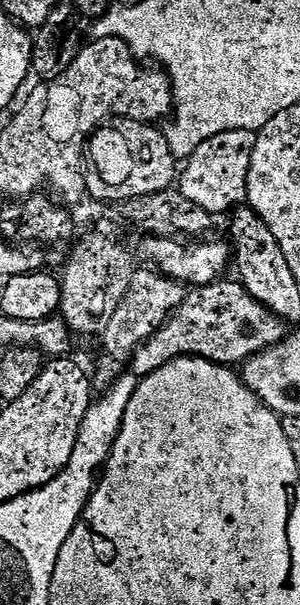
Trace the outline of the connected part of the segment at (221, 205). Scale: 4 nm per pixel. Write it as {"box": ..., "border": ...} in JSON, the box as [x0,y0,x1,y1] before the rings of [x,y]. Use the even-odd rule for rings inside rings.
{"box":[178,129,256,215],"border":[[[250,129],[220,132],[219,135],[205,140],[188,158],[187,165],[190,165],[191,170],[178,178],[179,192],[210,215],[236,210],[248,200],[246,183],[249,178],[250,156],[256,142],[256,132]],[[197,186],[213,186],[215,189],[197,189]]]}

